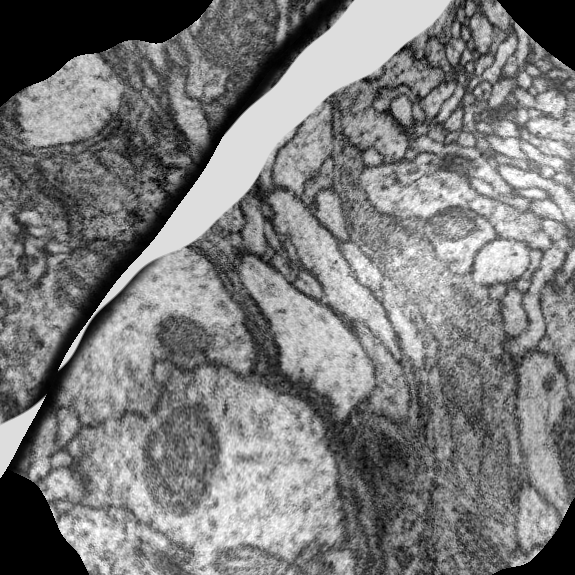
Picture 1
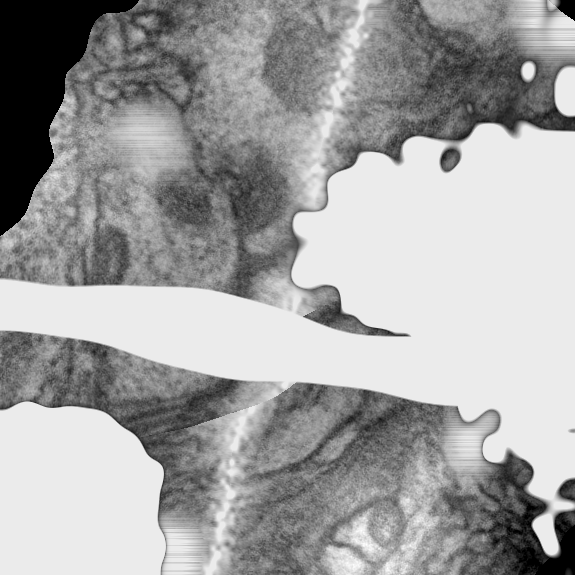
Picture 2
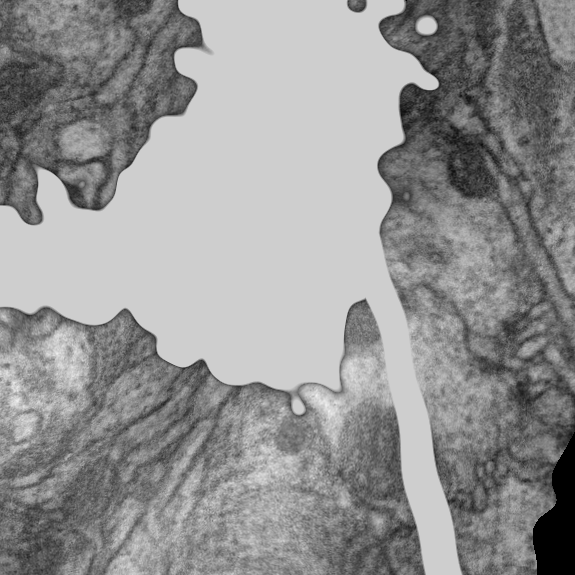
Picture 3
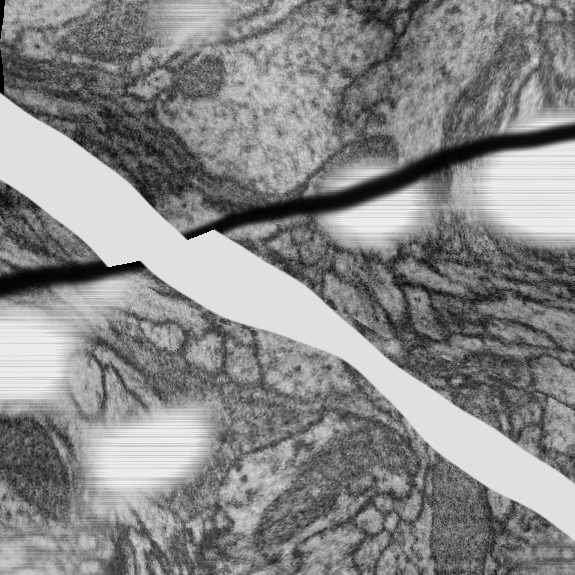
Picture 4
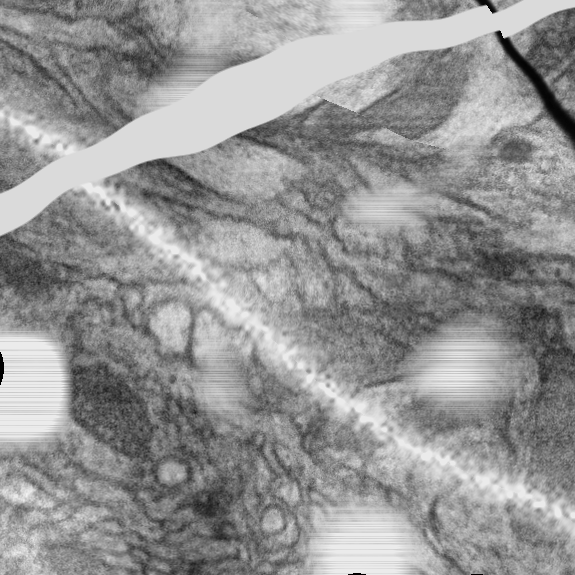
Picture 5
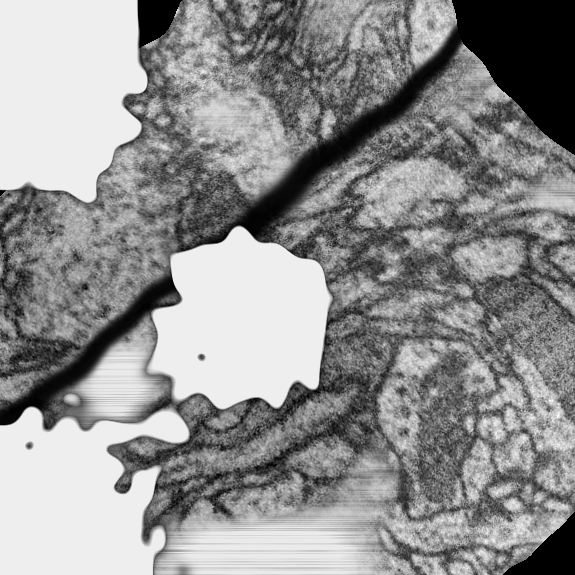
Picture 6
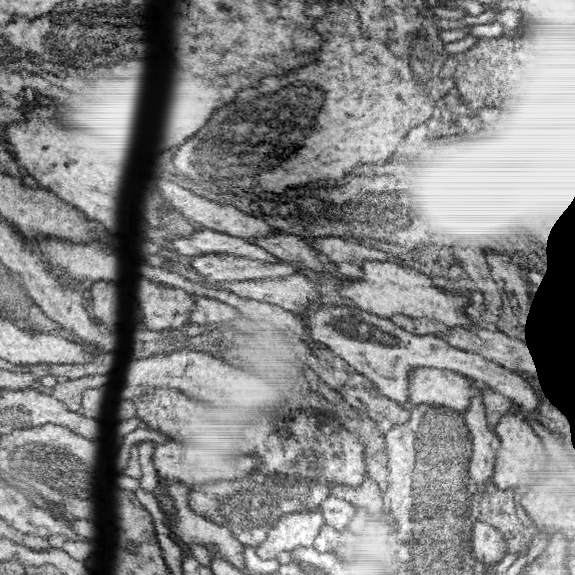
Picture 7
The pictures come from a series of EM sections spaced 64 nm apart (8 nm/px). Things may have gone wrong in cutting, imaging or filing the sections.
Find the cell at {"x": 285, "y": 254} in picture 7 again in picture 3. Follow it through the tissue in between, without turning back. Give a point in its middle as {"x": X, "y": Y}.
{"x": 192, "y": 443}

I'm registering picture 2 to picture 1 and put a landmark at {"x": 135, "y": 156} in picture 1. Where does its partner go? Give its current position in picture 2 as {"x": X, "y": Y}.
{"x": 429, "y": 96}

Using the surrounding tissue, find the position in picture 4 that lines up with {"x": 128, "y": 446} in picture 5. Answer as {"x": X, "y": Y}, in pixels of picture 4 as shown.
{"x": 54, "y": 510}

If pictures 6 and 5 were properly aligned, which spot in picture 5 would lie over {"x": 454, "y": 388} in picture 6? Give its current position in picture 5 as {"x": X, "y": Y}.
{"x": 449, "y": 416}

